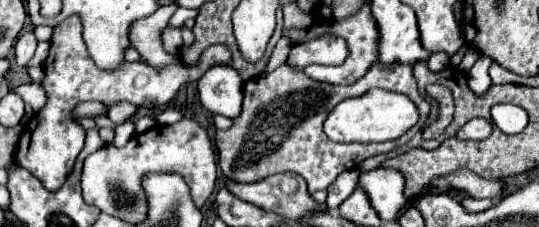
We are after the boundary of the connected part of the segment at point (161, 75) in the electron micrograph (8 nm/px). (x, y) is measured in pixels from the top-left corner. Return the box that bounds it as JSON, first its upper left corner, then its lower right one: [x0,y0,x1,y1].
[16,16,230,192]

